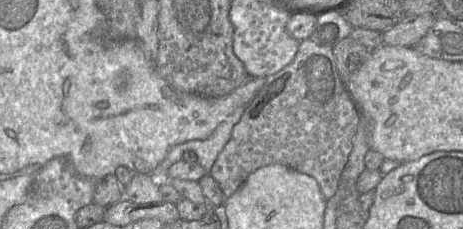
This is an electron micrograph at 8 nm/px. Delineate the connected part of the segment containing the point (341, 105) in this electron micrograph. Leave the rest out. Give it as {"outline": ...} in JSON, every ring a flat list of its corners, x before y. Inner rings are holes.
{"outline":[[312,38,299,42,294,60,266,78,264,86,245,108,229,141,211,167,209,174,219,184,225,198,233,195,258,168,274,163,314,177,326,199,331,198,338,189,358,131,360,113,338,73,333,47,318,44]]}

